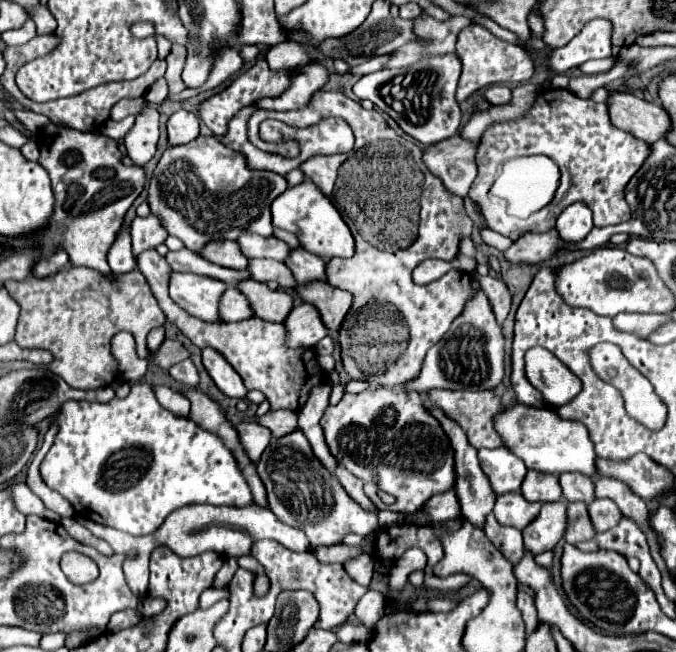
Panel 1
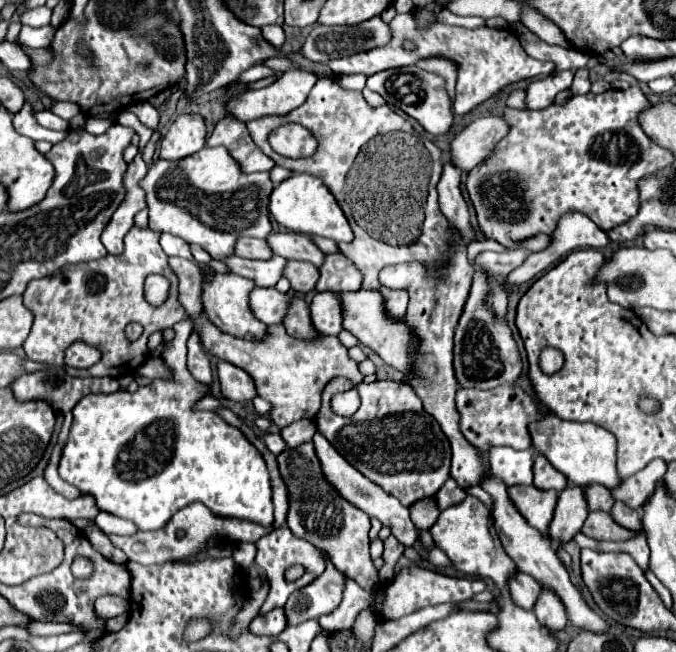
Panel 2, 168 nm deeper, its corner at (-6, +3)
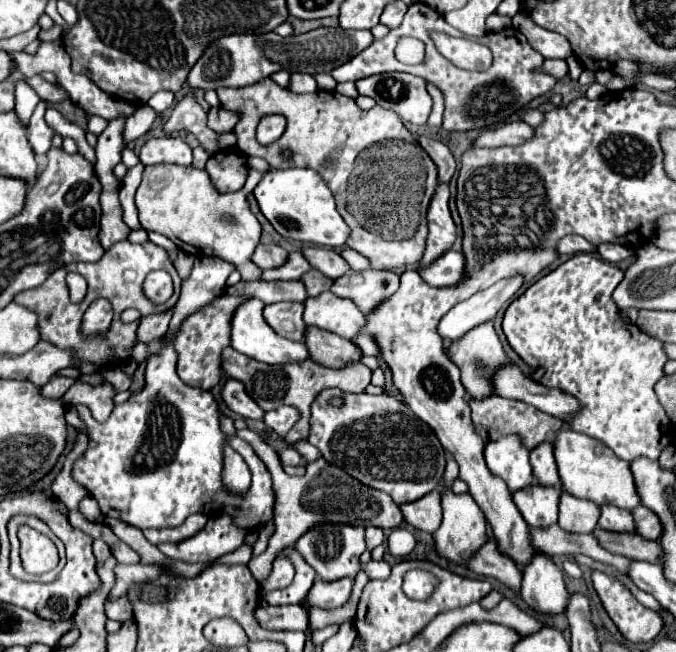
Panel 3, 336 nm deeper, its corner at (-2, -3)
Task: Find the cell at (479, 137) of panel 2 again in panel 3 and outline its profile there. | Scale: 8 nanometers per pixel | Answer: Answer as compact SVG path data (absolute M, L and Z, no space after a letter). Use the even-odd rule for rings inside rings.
M507 121L501 125L483 129L479 133L479 137L475 139L477 147L503 147L503 145L521 145L529 139L533 139L535 129L531 125L527 125L525 121Z

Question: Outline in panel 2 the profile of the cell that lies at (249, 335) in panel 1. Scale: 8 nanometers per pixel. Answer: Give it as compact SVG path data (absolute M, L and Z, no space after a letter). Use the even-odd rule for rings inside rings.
M171 257L169 267L179 279L179 303L185 309L187 317L193 321L193 331L199 333L201 345L217 359L229 361L253 377L259 397L263 397L265 401L273 405L269 419L277 427L285 427L297 419L313 419L321 407L321 393L327 381L331 381L333 377L347 377L355 385L363 381L363 375L357 371L357 363L347 357L347 347L343 347L337 337L319 335L313 339L297 339L297 337L291 337L281 323L271 325L263 341L261 339L259 341L239 339L239 337L219 331L205 317L199 305L199 299L189 297L189 285L201 283L201 271L197 269L197 265L181 257Z

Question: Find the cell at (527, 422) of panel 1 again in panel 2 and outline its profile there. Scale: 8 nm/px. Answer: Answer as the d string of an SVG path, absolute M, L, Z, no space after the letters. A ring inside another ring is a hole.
M547 413L543 419L529 425L531 433L531 445L537 453L545 455L545 459L559 469L571 483L585 487L591 483L605 485L607 489L613 489L619 485L619 475L615 471L615 437L605 431L599 425L593 423L577 423L577 421L565 421L559 419L553 413Z

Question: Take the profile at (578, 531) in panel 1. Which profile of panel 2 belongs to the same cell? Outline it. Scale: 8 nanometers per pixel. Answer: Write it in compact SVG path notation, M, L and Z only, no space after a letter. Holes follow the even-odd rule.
M589 511L589 517L581 529L583 535L593 537L597 541L621 541L631 537L629 529L623 529L621 525L617 525L609 513L603 511Z

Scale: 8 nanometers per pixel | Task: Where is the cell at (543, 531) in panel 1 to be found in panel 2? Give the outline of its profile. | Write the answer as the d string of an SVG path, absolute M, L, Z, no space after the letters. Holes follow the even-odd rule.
M567 487L559 493L555 515L549 525L547 537L557 543L567 543L579 533L583 521L587 519L589 507L581 487Z

